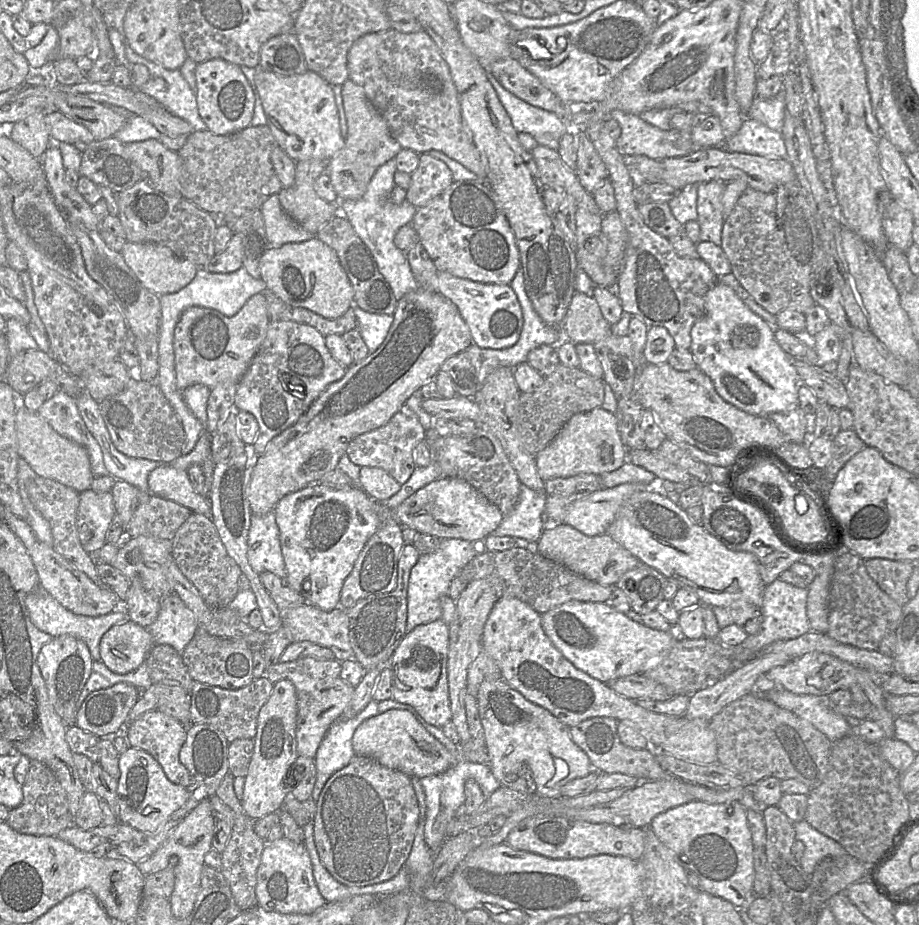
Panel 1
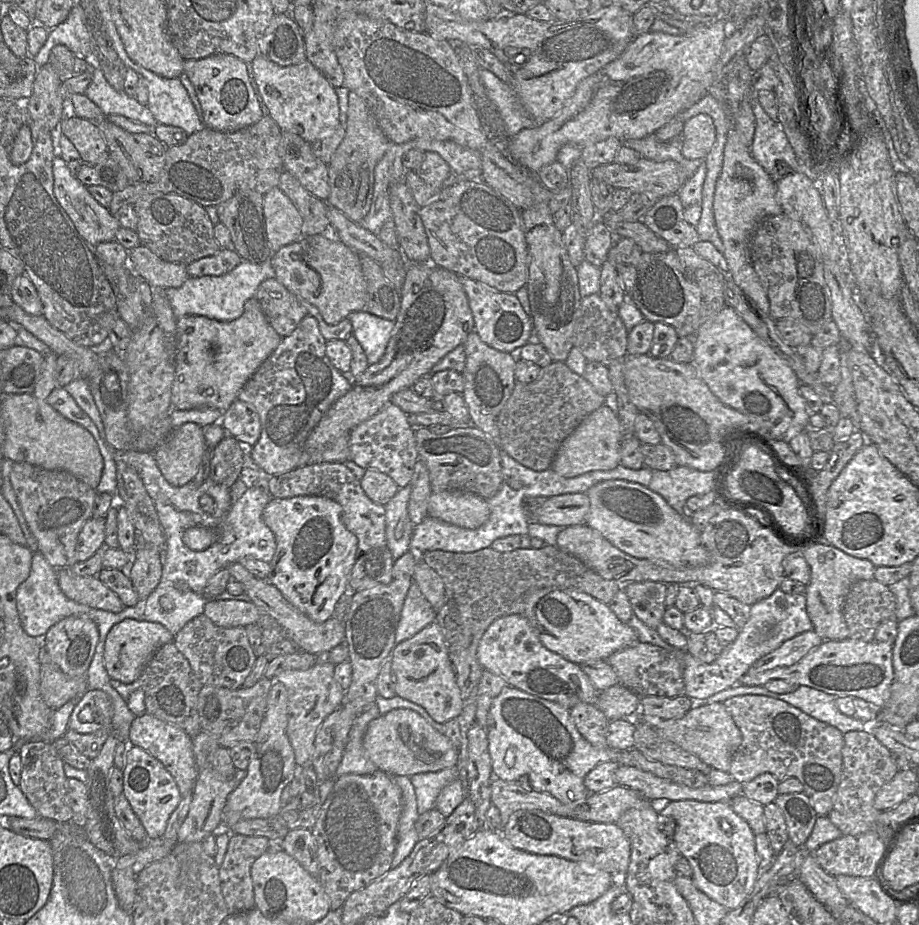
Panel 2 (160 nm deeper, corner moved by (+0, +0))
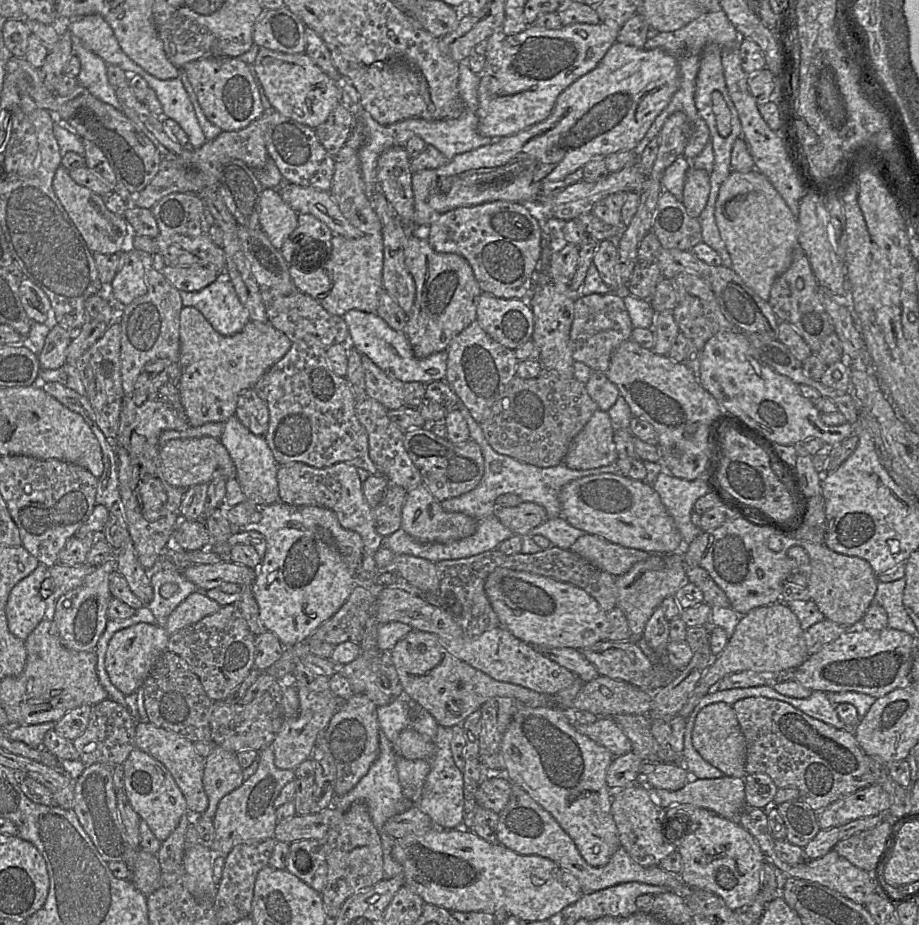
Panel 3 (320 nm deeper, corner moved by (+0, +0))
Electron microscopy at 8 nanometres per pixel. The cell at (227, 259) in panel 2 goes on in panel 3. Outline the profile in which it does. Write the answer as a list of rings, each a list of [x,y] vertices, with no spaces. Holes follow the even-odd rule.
[[[164,265],[161,269],[161,273],[176,289],[185,292],[202,290],[218,278],[225,276],[225,272],[221,273],[201,265]]]

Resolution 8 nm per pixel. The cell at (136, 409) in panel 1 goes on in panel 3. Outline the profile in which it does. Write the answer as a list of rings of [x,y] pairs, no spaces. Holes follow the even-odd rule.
[[[112,322],[104,335],[76,361],[75,366],[80,373],[97,425],[106,438],[117,440],[124,395],[121,374],[121,323]]]

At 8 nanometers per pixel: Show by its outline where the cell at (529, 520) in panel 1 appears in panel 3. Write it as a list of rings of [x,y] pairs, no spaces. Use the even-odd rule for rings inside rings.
[[[461,401],[458,403],[458,409],[467,421],[470,439],[474,440],[481,448],[484,457],[485,471],[476,488],[458,497],[442,501],[441,506],[447,512],[460,512],[474,518],[477,522],[477,529],[471,536],[460,540],[448,543],[428,543],[414,539],[400,528],[390,536],[386,537],[383,543],[383,546],[387,546],[395,554],[408,554],[437,563],[442,560],[471,557],[489,550],[497,549],[503,541],[515,535],[514,532],[503,525],[495,515],[496,499],[500,495],[507,493],[516,494],[520,496],[524,502],[539,504],[545,508],[548,519],[551,519],[562,516],[559,493],[569,482],[582,477],[602,473],[613,473],[623,476],[623,473],[618,469],[616,464],[587,470],[570,469],[563,463],[548,468],[540,468],[525,462],[520,462],[510,456],[499,454],[489,444],[484,436],[480,424],[475,421],[467,407]],[[496,460],[500,461],[503,465],[502,470],[499,473],[494,473],[490,468],[490,464]]]

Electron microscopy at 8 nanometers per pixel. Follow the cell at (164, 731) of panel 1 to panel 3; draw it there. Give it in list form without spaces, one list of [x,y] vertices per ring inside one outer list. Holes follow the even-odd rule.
[[[138,722],[135,745],[160,761],[170,771],[186,799],[189,810],[200,814],[207,810],[209,800],[203,786],[206,759],[196,751],[193,742],[175,732],[157,727],[151,722]]]

